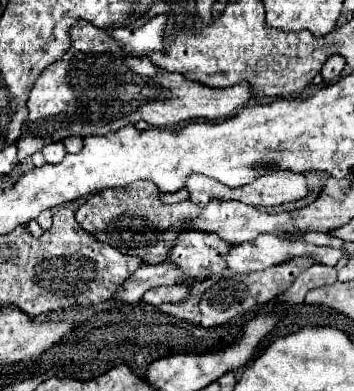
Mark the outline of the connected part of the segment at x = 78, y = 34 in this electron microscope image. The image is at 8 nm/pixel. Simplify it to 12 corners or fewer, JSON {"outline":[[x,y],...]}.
{"outline":[[107,30],[73,48],[29,94],[17,164],[69,134],[139,120],[225,120],[245,82],[209,88],[129,54]]}

